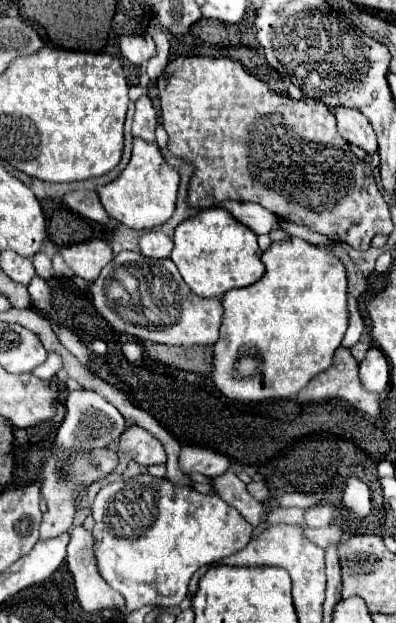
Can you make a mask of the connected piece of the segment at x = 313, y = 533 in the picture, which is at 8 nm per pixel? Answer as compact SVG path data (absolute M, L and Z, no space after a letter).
M328 525L328 527L322 527L322 529L304 527L304 531L306 531L306 537L310 537L316 545L320 545L324 549L332 543L342 543L342 539L344 539L344 529L338 527L338 525Z

